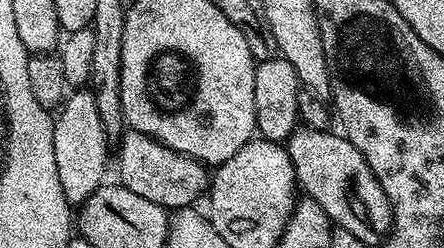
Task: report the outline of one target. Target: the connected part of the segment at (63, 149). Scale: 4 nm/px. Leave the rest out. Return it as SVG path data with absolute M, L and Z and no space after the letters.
M77 89L66 98L53 120L55 137L55 166L59 169L59 185L63 185L63 197L71 205L80 205L106 182L105 166L111 163L110 140L99 117L99 105L95 105L92 90Z

